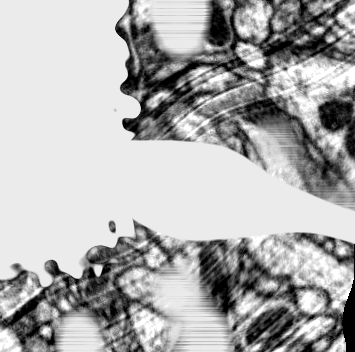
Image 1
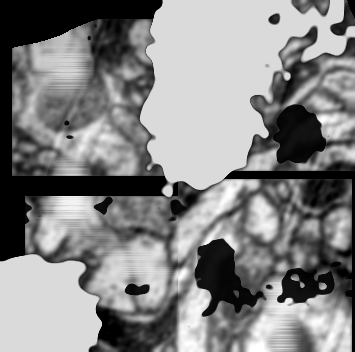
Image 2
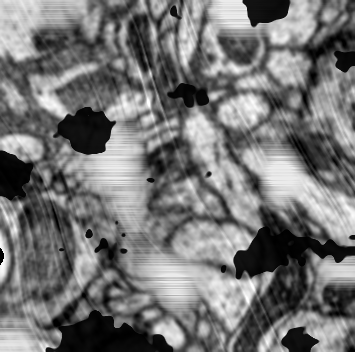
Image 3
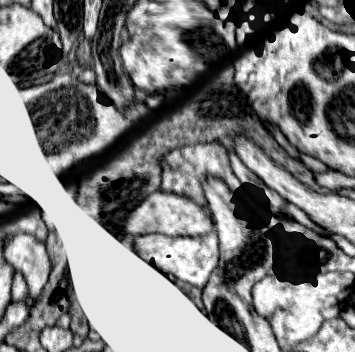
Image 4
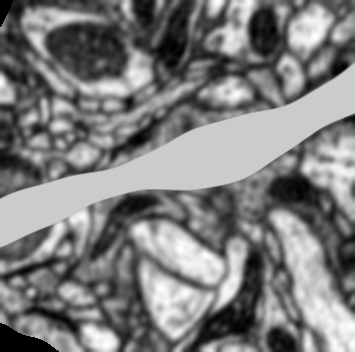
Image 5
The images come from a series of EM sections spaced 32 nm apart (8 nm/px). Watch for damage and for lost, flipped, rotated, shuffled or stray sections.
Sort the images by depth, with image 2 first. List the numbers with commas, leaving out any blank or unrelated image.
2, 3, 1, 5, 4

